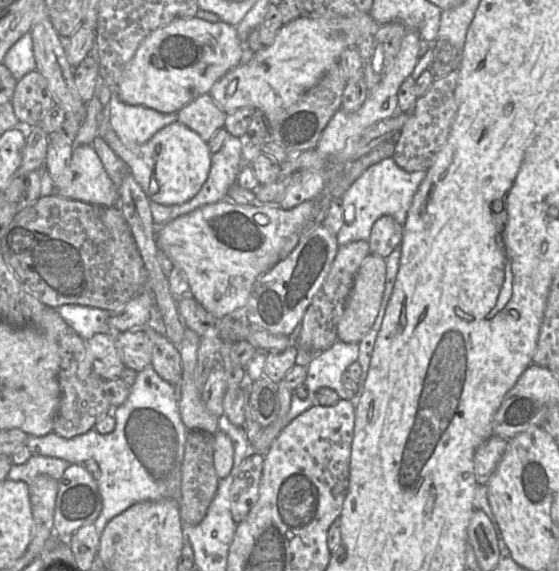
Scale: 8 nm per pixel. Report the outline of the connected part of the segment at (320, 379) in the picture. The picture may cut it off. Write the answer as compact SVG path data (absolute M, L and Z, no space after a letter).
M337 341L326 351L313 357L308 366L304 385L307 388L307 398L300 399L292 395L291 407L286 416L286 424L317 405L316 393L322 387L333 389L341 399L356 400L353 391L344 388L341 378L348 366L358 360L359 343Z

